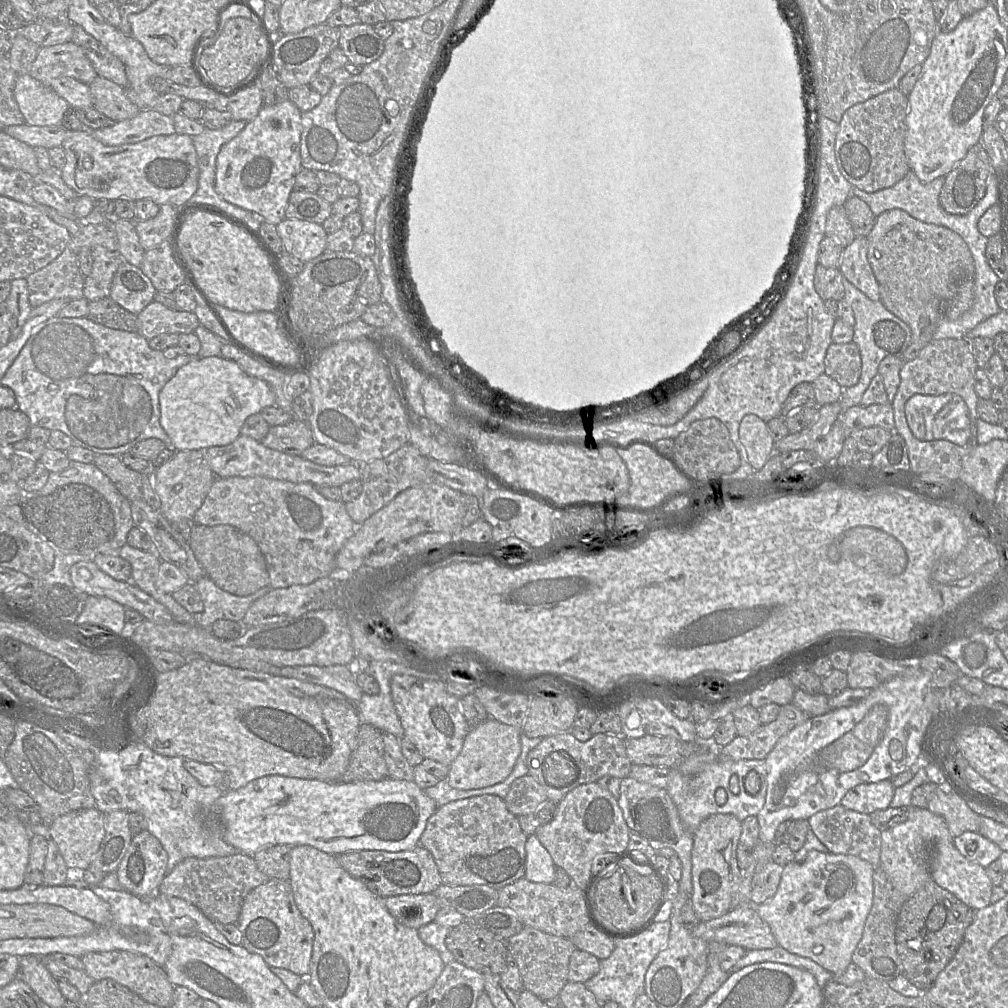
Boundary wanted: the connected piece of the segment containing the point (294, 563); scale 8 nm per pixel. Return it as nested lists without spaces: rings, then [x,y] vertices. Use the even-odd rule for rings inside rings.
[[[262,476],[215,477],[193,521],[206,526],[231,525],[251,536],[265,558],[272,589],[308,585],[329,576],[336,568],[337,553],[357,527],[348,515],[345,503],[326,499],[311,483],[292,483]]]

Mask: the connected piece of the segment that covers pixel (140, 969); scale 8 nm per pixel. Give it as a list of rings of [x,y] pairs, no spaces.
[[[112,950],[89,952],[80,958],[84,965],[83,971],[94,981],[110,978],[151,1004],[161,1007],[172,1006],[175,986],[169,981],[165,970],[148,956],[137,952]]]

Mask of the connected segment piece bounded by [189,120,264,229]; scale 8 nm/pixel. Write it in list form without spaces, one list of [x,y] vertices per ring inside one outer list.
[[[230,121],[220,129],[205,128],[196,136],[191,136],[197,154],[198,187],[189,201],[204,202],[218,206],[247,224],[259,229],[264,222],[262,216],[225,201],[215,191],[216,159],[221,147],[235,138],[246,126],[247,121]]]

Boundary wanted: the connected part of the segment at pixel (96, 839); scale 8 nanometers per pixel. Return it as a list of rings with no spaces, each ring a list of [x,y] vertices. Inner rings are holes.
[[[96,808],[57,817],[49,826],[65,865],[72,872],[87,869],[105,835],[104,814]]]

